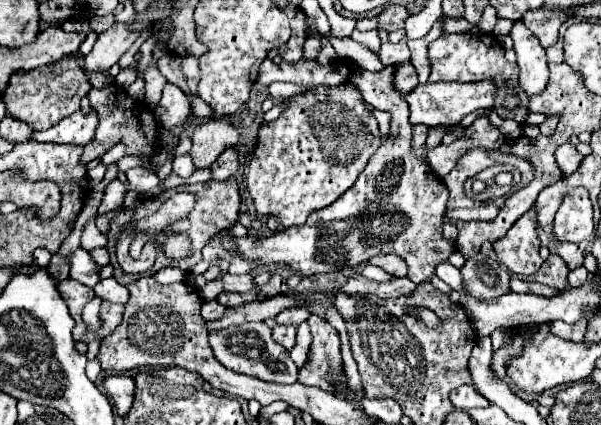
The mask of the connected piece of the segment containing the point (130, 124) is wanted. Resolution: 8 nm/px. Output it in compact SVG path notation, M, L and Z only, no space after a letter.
M111 84L107 88L91 88L89 100L99 114L99 130L93 142L85 146L83 162L91 162L97 156L103 156L113 144L123 142L127 146L127 154L145 154L143 166L151 168L151 156L155 154L157 140L159 140L159 130L157 130L153 112L143 102L131 102L131 98L127 98L127 92L117 84Z

